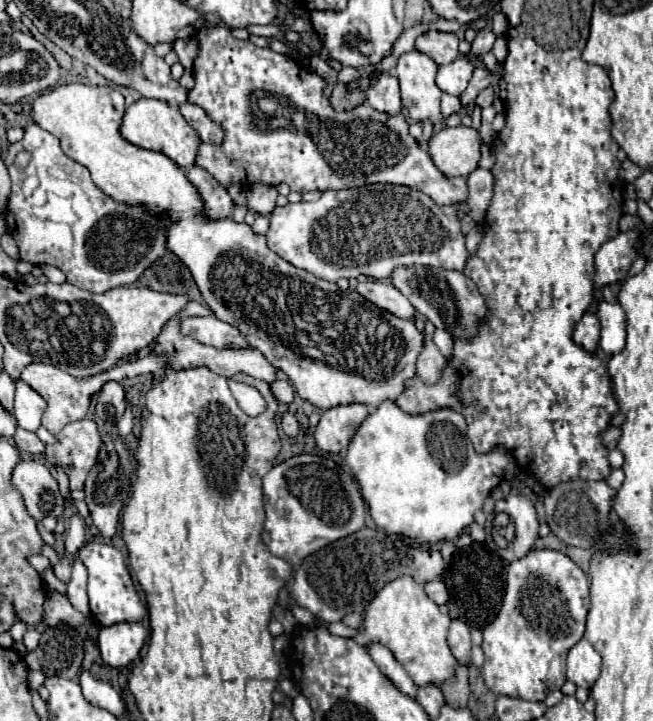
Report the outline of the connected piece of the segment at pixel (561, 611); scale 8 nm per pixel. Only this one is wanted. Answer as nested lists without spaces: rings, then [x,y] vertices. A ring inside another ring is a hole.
[[[535,549],[509,565],[503,605],[497,617],[483,629],[481,649],[485,663],[481,677],[495,695],[525,701],[547,697],[549,665],[583,639],[589,613],[589,577],[561,551]]]

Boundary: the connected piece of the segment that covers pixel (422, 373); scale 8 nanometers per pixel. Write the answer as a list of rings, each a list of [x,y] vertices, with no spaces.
[[[428,320],[425,324],[425,351],[417,359],[417,375],[425,385],[435,385],[441,379],[441,371],[447,367],[447,359],[439,353],[433,342],[435,326]]]

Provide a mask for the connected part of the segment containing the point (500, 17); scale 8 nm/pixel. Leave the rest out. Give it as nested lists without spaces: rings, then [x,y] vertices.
[[[496,12],[491,19],[492,31],[497,37],[504,36],[508,30],[508,21],[502,12]]]

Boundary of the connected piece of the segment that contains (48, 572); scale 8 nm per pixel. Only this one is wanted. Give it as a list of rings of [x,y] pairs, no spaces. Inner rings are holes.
[[[49,565],[47,569],[43,569],[43,571],[39,571],[39,577],[43,579],[43,583],[45,583],[49,589],[59,591],[59,593],[65,593],[65,585],[55,577],[55,573],[53,573],[53,567],[51,567],[51,565]]]

